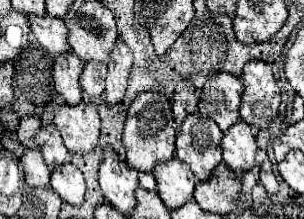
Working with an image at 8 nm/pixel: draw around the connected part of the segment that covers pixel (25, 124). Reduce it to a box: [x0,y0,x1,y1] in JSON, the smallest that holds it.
[17,117,41,149]

